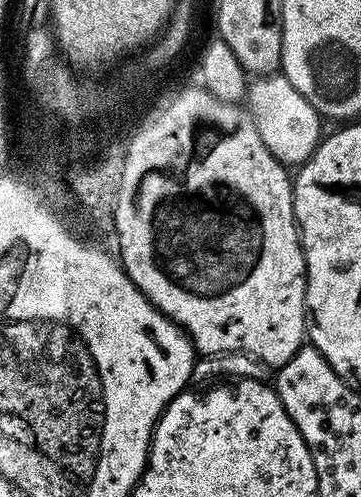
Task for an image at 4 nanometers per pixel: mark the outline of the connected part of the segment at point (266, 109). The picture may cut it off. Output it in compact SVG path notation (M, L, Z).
M275 72L255 77L248 86L248 109L251 120L256 124L256 132L260 132L260 140L264 140L268 152L272 152L275 160L283 166L301 167L314 155L324 134L323 119L312 108L312 104L308 104L308 100L304 100L304 96L292 88L285 74Z

